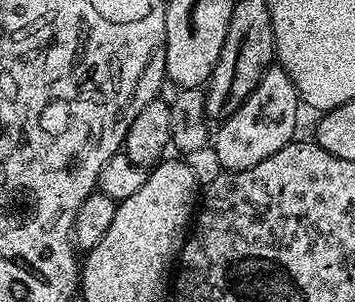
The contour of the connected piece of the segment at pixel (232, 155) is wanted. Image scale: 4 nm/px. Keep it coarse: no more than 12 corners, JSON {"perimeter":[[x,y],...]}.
{"perimeter":[[270,66],[220,121],[211,146],[227,172],[294,143],[299,97]]}

